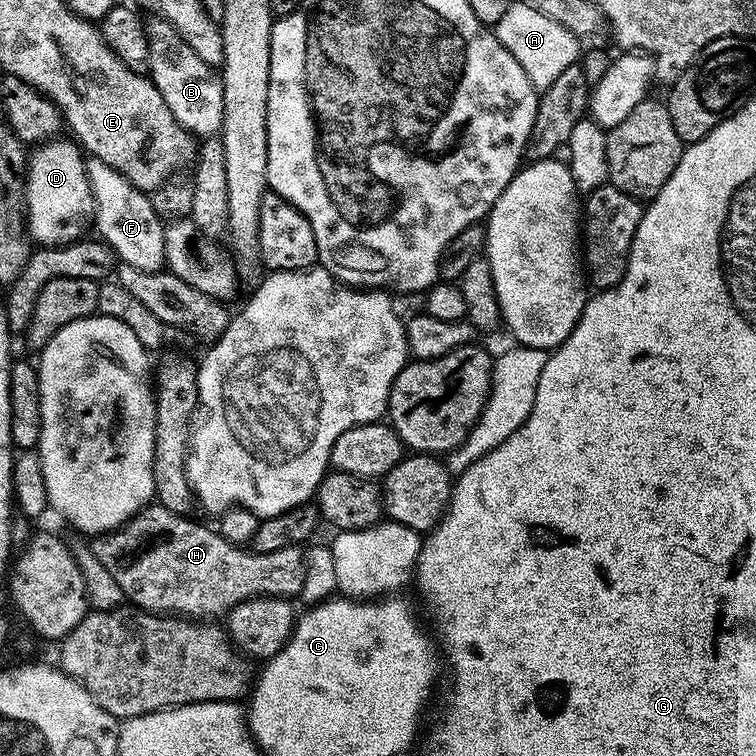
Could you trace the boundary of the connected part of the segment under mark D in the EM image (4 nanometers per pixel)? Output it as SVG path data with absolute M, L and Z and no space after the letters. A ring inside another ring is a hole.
M53 138L45 140L31 149L24 177L24 204L26 207L26 232L37 245L55 246L71 244L85 235L84 227L89 227L94 216L91 183L88 180L86 156L75 139Z

